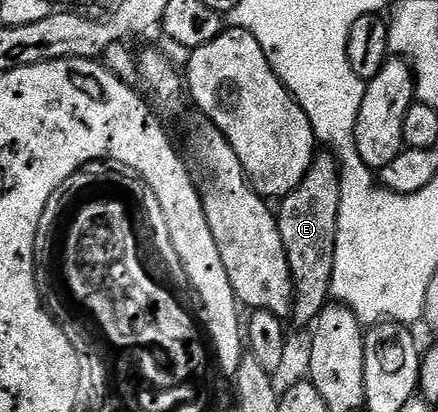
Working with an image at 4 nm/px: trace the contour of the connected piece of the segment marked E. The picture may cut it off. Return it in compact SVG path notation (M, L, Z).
M322 151L315 156L314 161L308 167L304 179L292 192L282 198L277 219L280 227L280 239L284 239L284 251L288 255L288 267L290 278L294 284L294 312L292 321L298 325L313 326L318 320L320 311L331 300L330 284L332 283L332 271L334 270L334 248L336 247L336 227L340 215L340 175L338 174L338 161L333 153Z

